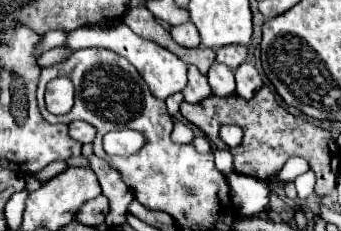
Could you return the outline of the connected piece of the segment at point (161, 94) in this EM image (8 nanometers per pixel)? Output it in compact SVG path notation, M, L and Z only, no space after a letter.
M121 23L119 27L111 27L111 29L101 29L101 27L81 27L81 29L75 29L75 31L69 31L67 33L67 41L65 45L67 49L71 51L77 51L77 49L87 49L87 47L105 47L105 49L113 49L115 53L123 55L125 59L129 59L135 69L139 71L139 75L145 79L145 83L149 85L151 93L157 97L157 99L167 99L169 95L181 91L185 85L187 85L187 65L175 57L171 51L163 49L161 45L153 43L153 41L147 41L147 39L141 39L139 35L135 35L125 23Z

